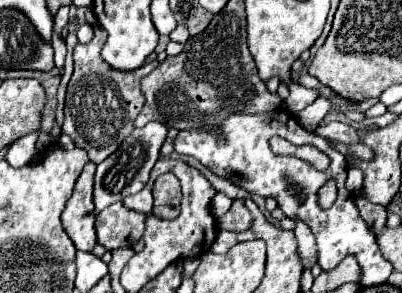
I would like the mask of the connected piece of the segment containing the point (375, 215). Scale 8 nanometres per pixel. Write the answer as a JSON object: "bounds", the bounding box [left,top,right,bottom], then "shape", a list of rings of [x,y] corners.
{"bounds":[356,194,386,234],"shape":[[[364,194],[356,198],[356,206],[358,206],[358,212],[364,216],[366,224],[372,224],[372,230],[376,230],[376,234],[380,234],[386,228],[386,208],[384,206],[372,204],[368,198],[364,198]]]}

